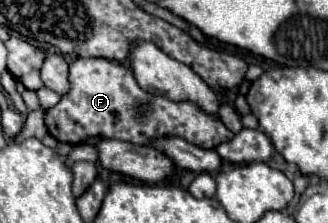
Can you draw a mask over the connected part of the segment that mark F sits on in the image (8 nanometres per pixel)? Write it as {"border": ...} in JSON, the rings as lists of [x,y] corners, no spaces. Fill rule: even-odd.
{"border":[[[74,59],[70,63],[68,81],[70,81],[70,91],[66,95],[62,95],[58,105],[54,105],[52,109],[46,109],[46,117],[44,117],[48,133],[60,143],[80,145],[80,143],[84,143],[84,137],[106,137],[106,139],[120,139],[120,141],[128,141],[128,143],[136,143],[136,145],[148,145],[150,141],[162,139],[162,137],[168,135],[168,137],[182,137],[184,141],[188,141],[192,145],[198,145],[202,149],[216,149],[220,143],[230,141],[234,137],[222,125],[222,121],[202,113],[194,103],[174,103],[174,101],[170,101],[166,97],[156,97],[152,103],[148,103],[148,95],[136,83],[132,69],[126,67],[126,65],[118,65],[116,61],[108,61],[108,59]],[[142,101],[148,103],[150,115],[140,121],[140,119],[136,119],[136,107]]]}

